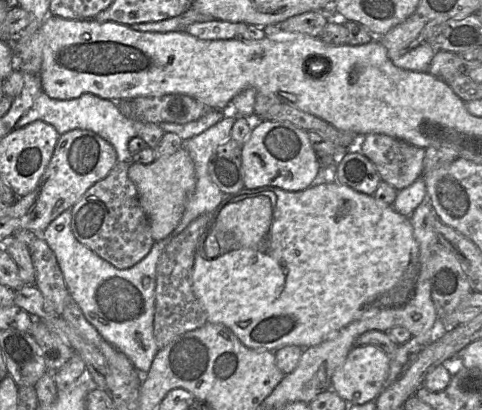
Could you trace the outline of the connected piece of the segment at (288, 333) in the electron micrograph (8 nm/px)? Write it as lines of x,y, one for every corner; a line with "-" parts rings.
337,181
315,182
309,188
296,192
264,186
244,188
237,193
224,195
222,202
211,214
208,229
199,239
192,272
192,289
206,313
207,322
229,327
248,348
275,351
287,345
302,348
315,346
370,310
404,305
413,295
419,271
419,246
410,218
399,214
392,205
385,205
373,195
357,192

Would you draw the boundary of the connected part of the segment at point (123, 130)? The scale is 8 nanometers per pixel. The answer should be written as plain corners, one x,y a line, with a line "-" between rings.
41,92
35,98
33,105
16,122
15,128
22,128
36,120
52,125
59,135
74,129
90,130
111,144
116,151
118,161
132,163
128,142
137,136
136,130
133,120
119,111
115,101
103,99
91,93
84,93
75,99
57,100

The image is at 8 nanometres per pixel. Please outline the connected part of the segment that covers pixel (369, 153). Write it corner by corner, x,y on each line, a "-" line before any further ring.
369,133
359,141
359,150
374,164
381,180
398,191
424,174
425,149
381,133

